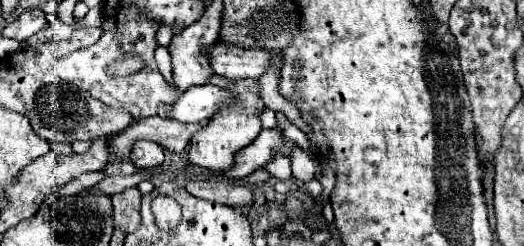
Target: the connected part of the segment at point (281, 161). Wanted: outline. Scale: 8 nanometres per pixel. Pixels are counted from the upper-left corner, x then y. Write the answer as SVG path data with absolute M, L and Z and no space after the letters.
M276 155L274 159L264 165L264 168L271 176L280 180L285 180L291 176L290 160L287 156Z

